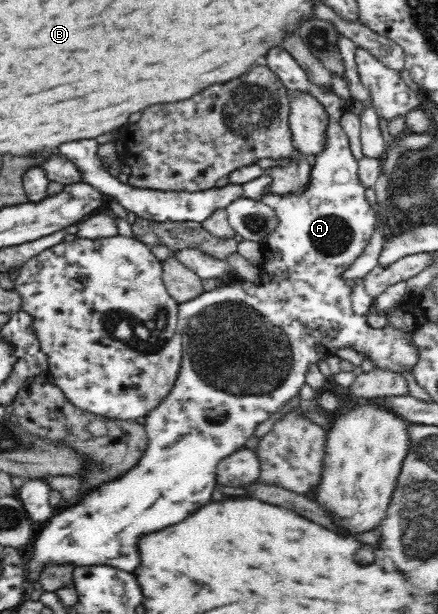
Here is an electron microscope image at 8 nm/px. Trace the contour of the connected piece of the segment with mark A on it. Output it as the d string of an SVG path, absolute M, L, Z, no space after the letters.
M272 47L265 55L264 59L265 64L268 68L276 73L280 80L283 82L283 85L289 91L299 91L299 92L311 92L321 105L325 108L325 111L328 115L327 129L325 129L325 139L323 149L319 150L318 154L314 155L314 163L312 165L312 170L310 173L310 178L308 179L307 185L304 187L304 190L300 192L293 193L284 193L284 194L275 194L271 191L268 191L266 184L267 180L264 176L259 176L247 183L243 184L227 184L226 186L217 188L217 189L207 189L207 191L195 191L189 193L187 191L159 191L156 189L147 189L143 187L135 187L129 183L121 182L117 176L113 176L107 166L103 164L101 156L99 156L99 144L95 139L89 139L89 141L71 141L71 143L65 143L65 145L59 145L60 153L64 155L75 167L80 175L80 181L92 185L95 189L98 189L100 192L103 192L107 197L111 197L117 201L119 205L122 205L127 211L133 212L137 217L148 219L149 221L154 222L165 222L173 221L175 223L181 223L183 221L195 221L202 222L204 219L207 219L211 215L212 211L215 211L217 208L226 208L229 203L233 203L235 199L254 199L255 201L260 201L265 205L268 205L276 215L277 225L267 234L267 237L259 243L261 246L261 259L260 262L256 263L258 269L258 279L257 281L250 281L242 278L242 280L237 280L233 284L219 284L215 289L211 291L206 291L195 297L191 301L185 301L181 304L178 304L178 324L177 324L177 336L182 339L182 363L178 376L176 377L175 383L169 392L169 395L161 401L161 404L155 409L152 409L145 416L144 428L146 429L148 435L148 446L143 454L143 457L139 460L136 467L131 469L131 472L123 475L121 479L117 481L111 481L111 483L105 483L101 485L99 489L95 491L89 491L85 497L81 497L76 504L72 506L67 506L66 508L59 507L56 509L55 514L47 525L43 526L38 535L35 537L34 544L34 555L33 559L30 562L29 575L30 579L37 580L38 575L40 574L41 568L47 562L55 562L57 564L71 563L75 564L75 567L79 566L95 566L95 565L107 565L112 568L121 569L127 573L135 574L135 571L139 569L141 565L141 552L139 552L139 541L141 537L145 535L151 535L151 533L157 533L157 531L163 531L171 525L177 525L181 521L185 521L189 515L193 515L195 511L199 511L201 507L205 507L209 501L211 501L211 493L216 485L216 469L218 468L219 462L223 461L225 457L233 455L239 449L243 448L246 441L251 439L253 432L261 423L265 423L271 415L275 415L279 409L283 409L290 401L295 399L295 396L300 395L301 387L305 385L305 379L307 379L307 372L309 371L311 365L319 366L321 361L326 360L328 357L337 356L337 352L342 349L352 349L355 353L359 354L361 357L367 357L369 361L377 368L377 370L393 373L411 373L415 370L415 367L419 364L419 347L415 344L414 333L408 330L403 330L399 327L386 328L386 329L375 329L371 327L371 324L367 322L367 315L356 314L353 310L353 303L351 302L351 293L353 293L353 288L348 286L345 282L346 279L343 278L343 273L363 255L367 243L373 239L373 234L376 230L377 225L377 208L375 205L372 205L367 200L365 196L366 187L363 186L361 182L361 176L359 176L359 166L362 164L361 159L357 159L351 151L349 146L349 137L347 133L343 130L341 126L341 119L343 115L348 111L348 108L351 107L351 99L345 100L343 97L339 96L333 88L325 88L325 86L319 86L315 82L311 82L307 77L307 71L305 71L299 62L284 48Z

